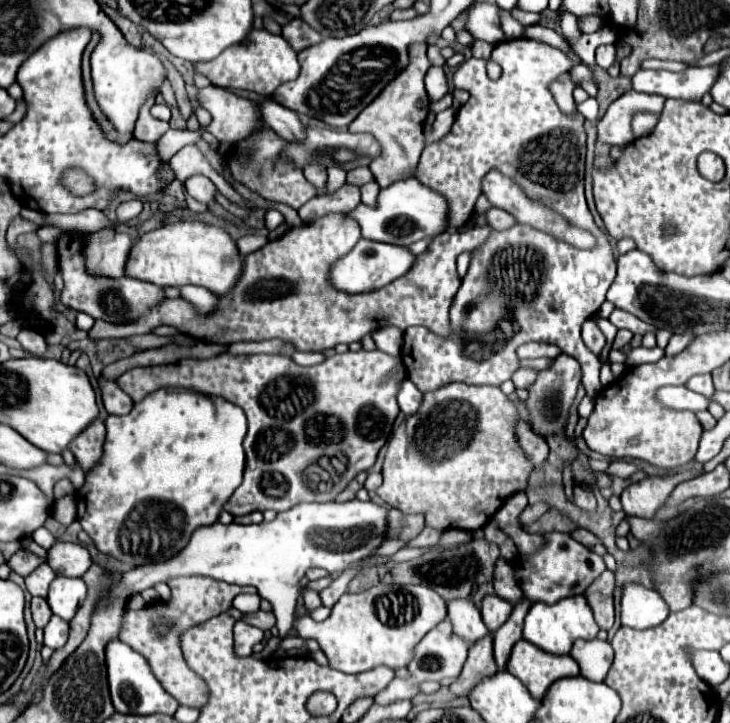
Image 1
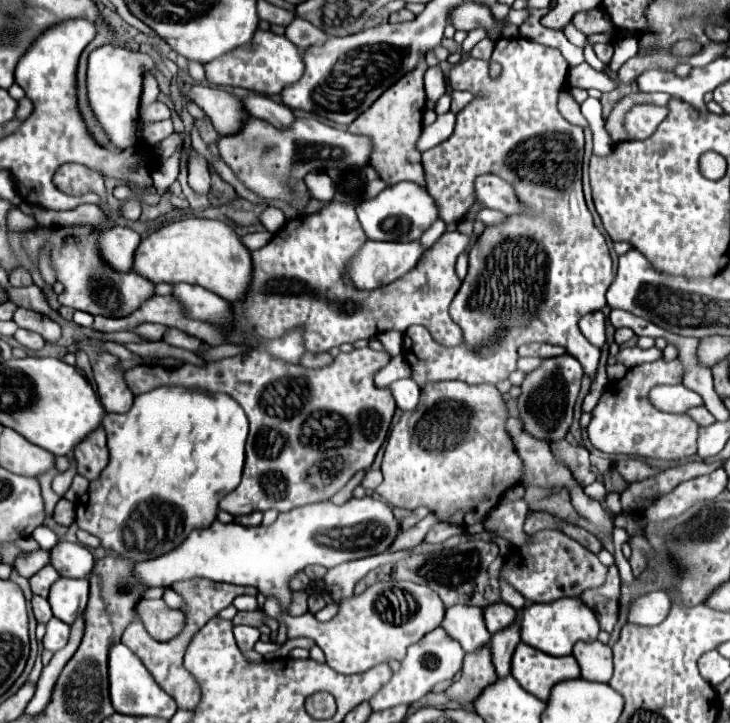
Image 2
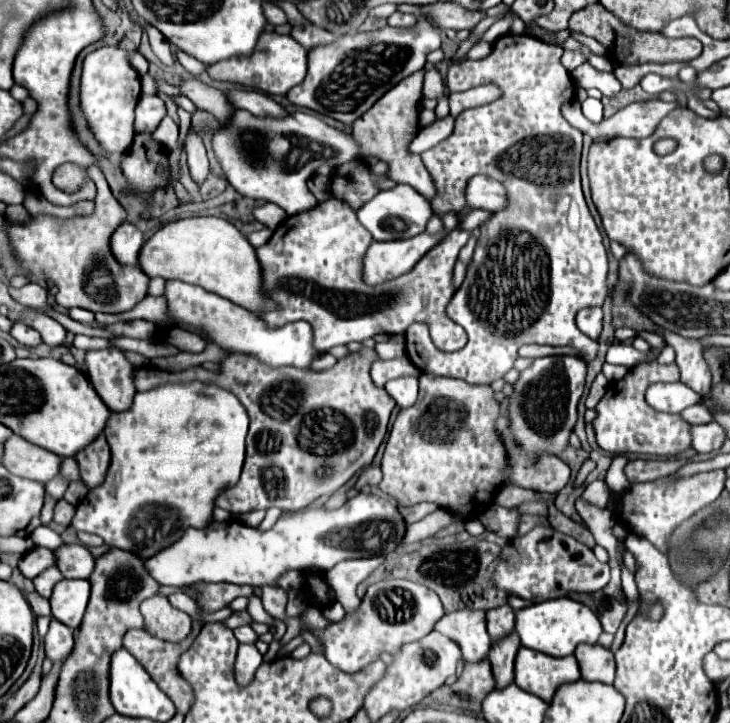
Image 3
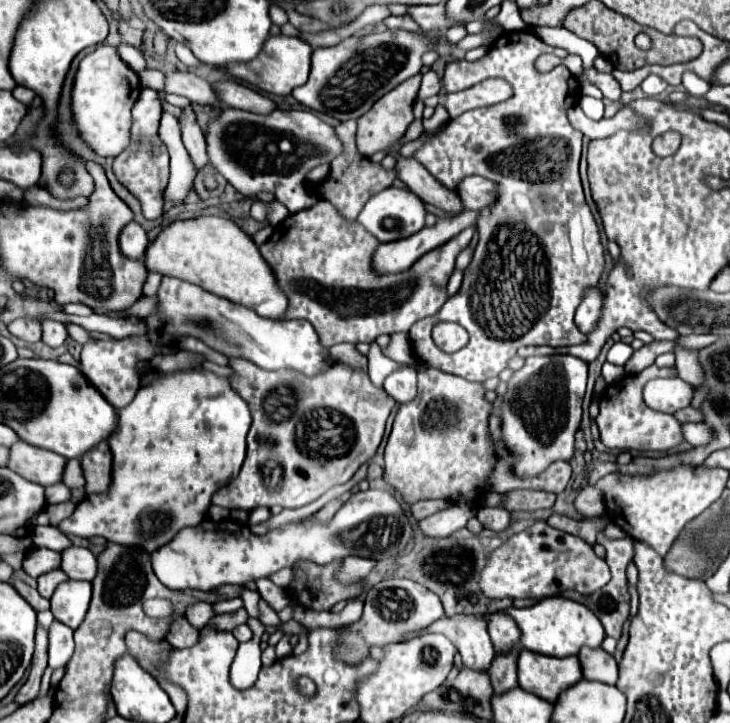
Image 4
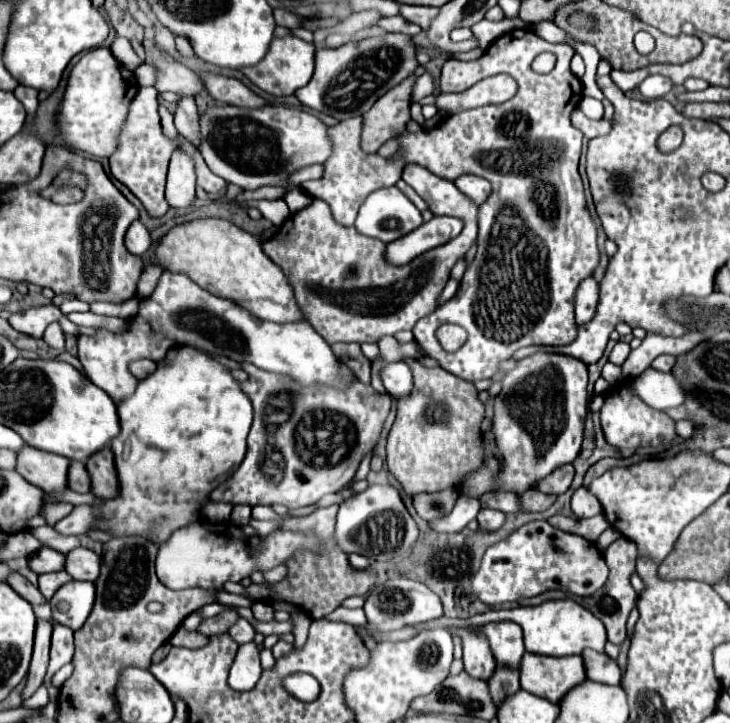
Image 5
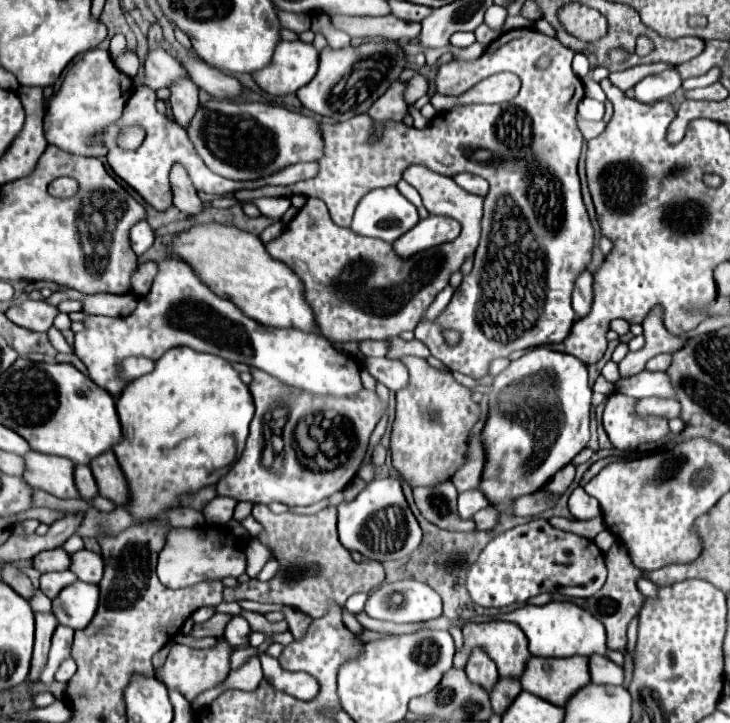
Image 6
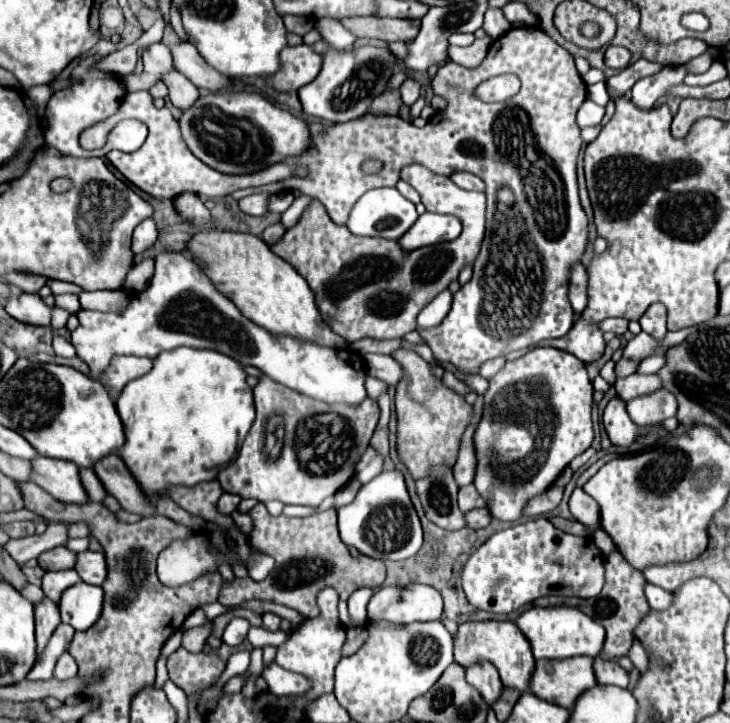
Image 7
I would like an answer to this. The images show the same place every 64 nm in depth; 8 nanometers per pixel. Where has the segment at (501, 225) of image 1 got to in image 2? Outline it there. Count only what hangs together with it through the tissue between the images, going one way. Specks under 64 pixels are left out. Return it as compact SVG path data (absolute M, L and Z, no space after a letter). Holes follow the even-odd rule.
M480 210L478 214L476 214L476 220L482 220L486 226L488 224L498 224L498 222L502 222L502 218L506 218L502 212L496 212L496 210Z

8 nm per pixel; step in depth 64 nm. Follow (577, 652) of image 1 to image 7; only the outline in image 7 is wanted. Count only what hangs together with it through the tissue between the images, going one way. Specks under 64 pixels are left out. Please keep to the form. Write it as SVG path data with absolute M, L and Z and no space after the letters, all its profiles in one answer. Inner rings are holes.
M596 658L594 664L596 664L594 672L598 674L600 684L614 684L614 686L620 686L620 688L628 688L630 676L618 662L608 662L608 660Z

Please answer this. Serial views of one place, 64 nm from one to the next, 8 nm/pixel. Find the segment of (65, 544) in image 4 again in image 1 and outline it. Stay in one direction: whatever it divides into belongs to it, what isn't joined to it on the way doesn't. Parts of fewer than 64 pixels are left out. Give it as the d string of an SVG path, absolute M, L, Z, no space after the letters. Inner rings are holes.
M38 528L38 530L32 534L32 540L34 540L36 544L40 544L44 550L48 550L48 548L56 542L56 538L52 536L52 532L48 532L46 528Z

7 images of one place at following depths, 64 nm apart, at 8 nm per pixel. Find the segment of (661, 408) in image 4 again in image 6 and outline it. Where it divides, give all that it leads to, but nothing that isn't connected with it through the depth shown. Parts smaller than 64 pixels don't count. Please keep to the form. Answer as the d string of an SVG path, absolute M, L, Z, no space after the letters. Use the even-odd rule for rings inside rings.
M640 372L630 378L620 378L616 382L616 390L630 396L630 398L648 398L648 396L660 396L660 398L676 398L674 390L670 386L670 380L664 372Z

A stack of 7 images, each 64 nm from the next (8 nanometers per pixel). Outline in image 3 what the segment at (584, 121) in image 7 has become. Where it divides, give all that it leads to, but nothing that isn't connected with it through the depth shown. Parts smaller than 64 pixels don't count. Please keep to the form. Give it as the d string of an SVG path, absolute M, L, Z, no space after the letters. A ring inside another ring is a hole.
M588 98L588 100L584 100L582 102L582 112L592 122L600 122L600 120L603 120L603 104L599 99Z

